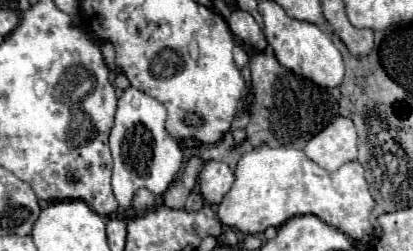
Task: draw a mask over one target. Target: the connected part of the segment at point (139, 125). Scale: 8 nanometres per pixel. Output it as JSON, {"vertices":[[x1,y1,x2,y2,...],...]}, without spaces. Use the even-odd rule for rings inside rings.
{"vertices":[[132,86,118,98,116,120,110,132,110,150,114,160,112,190,118,204,124,208,130,208,130,198,138,188,148,188,154,196,162,196,184,162,178,142,166,130,166,106]]}

